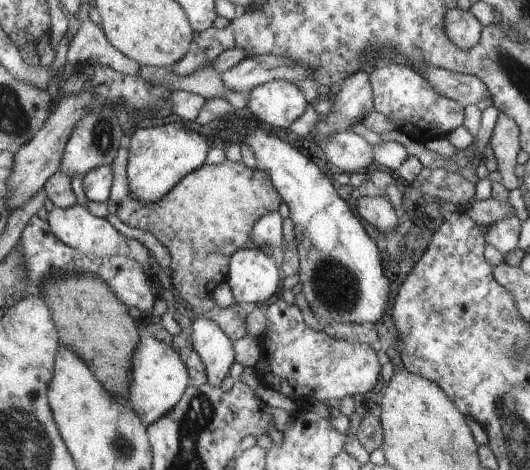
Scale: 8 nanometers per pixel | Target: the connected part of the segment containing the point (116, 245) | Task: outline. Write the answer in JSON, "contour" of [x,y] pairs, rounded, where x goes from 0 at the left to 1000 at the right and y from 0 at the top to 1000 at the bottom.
{"contour":[[[140,434],[128,445],[100,443],[91,455],[91,470],[96,489],[128,526],[158,538],[189,547],[211,547],[217,543],[238,543],[242,551],[253,551],[260,560],[272,560],[279,551],[279,530],[270,517],[255,509],[242,509],[230,500],[200,464],[177,460],[170,449],[162,449],[155,436]]]}

